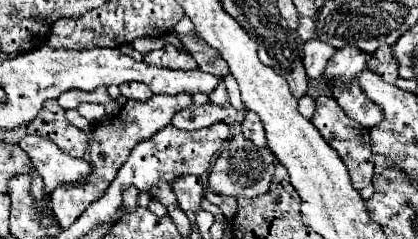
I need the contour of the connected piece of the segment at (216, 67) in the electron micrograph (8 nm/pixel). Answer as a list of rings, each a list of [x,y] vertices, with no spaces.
[[[180,36],[186,50],[194,56],[194,60],[198,62],[200,70],[216,74],[216,76],[228,76],[230,68],[226,64],[226,60],[218,54],[218,50],[214,50],[212,46],[206,46],[206,42],[202,42],[200,38],[194,36]]]

